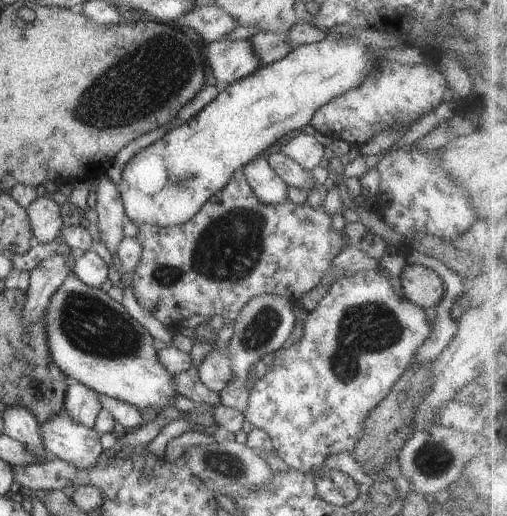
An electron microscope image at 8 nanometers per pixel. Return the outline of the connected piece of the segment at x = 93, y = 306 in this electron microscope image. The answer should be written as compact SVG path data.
M65 258L70 274L62 286L52 294L44 312L44 326L48 334L48 350L52 362L64 372L88 388L128 402L138 410L154 408L160 411L176 398L174 375L158 360L154 337L130 314L119 299L101 288L84 284L72 271L75 260Z

